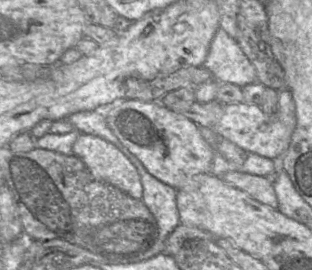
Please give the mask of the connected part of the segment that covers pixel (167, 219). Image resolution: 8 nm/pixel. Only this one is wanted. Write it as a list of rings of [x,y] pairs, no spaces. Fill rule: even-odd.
[[[123,147],[118,148],[137,169],[143,187],[142,201],[154,215],[159,230],[162,232],[162,240],[180,224],[179,212],[176,199],[177,192],[175,188],[161,182],[152,176],[140,160],[129,153]]]

